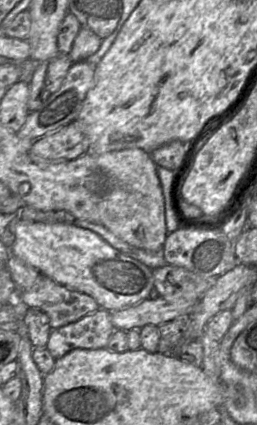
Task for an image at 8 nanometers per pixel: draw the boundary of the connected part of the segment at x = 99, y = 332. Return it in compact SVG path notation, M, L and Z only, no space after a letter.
M99 308L78 321L51 330L46 348L54 359L59 359L74 349L106 348L115 328L112 313Z

